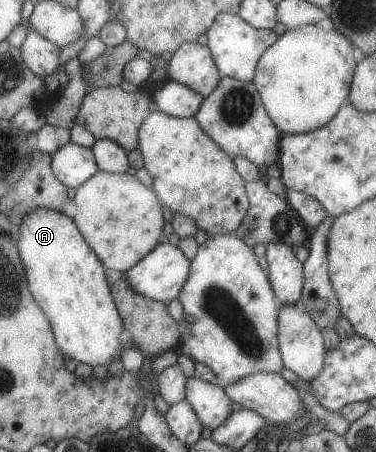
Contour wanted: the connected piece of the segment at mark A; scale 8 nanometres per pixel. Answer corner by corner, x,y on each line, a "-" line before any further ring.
35,208
22,217
17,237
16,245
29,279
29,289
45,311
64,357
68,355
91,367
106,366
115,356
121,358
127,348
119,341
124,321
105,278
104,263
89,247
74,219
60,211

